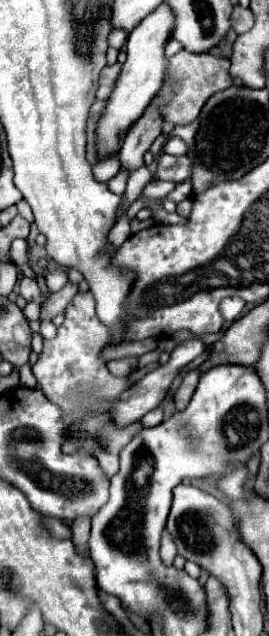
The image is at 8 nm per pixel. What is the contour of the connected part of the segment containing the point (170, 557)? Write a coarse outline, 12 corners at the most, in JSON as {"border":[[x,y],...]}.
{"border":[[167,530],[161,538],[161,560],[171,566],[177,550]]}

